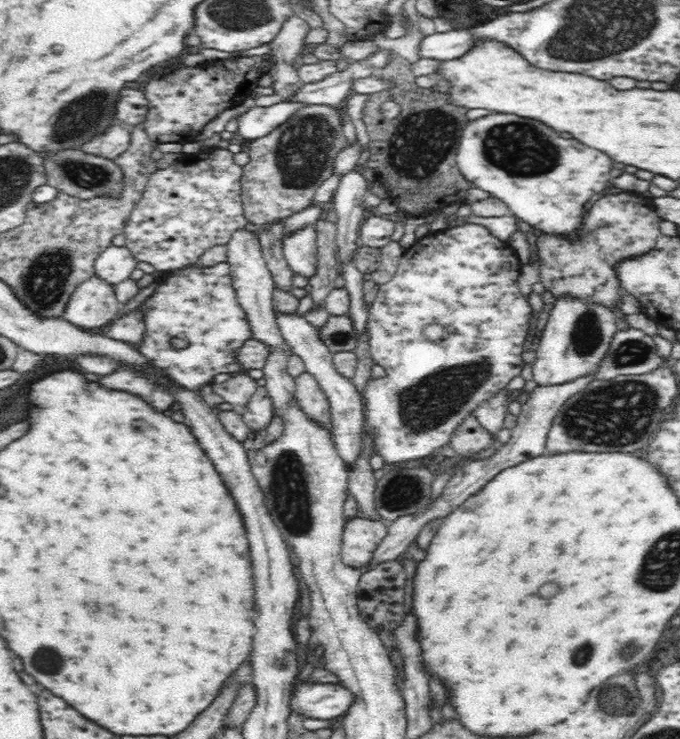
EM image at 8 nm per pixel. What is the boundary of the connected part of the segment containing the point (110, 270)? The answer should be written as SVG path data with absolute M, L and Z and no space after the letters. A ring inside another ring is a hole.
M111 245L94 260L91 277L113 288L124 280L128 280L136 267L136 261L132 259L127 248Z

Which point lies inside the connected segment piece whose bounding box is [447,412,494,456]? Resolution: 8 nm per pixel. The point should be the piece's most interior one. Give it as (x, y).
(469, 436)

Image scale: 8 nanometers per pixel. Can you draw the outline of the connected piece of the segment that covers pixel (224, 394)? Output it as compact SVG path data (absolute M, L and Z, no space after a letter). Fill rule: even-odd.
M246 374L232 376L218 384L213 383L214 392L220 395L222 402L230 404L237 412L246 408L257 388L255 380Z

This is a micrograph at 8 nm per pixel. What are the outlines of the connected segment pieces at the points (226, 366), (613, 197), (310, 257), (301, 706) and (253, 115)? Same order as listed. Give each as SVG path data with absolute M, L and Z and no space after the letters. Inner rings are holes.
M218 262L211 268L194 270L192 266L182 271L174 271L160 276L161 283L150 299L150 308L146 312L144 344L138 350L144 356L152 359L156 365L162 367L171 378L190 389L196 390L198 385L211 381L218 373L233 373L238 371L233 364L232 351L242 342L249 339L248 325L244 311L236 302L234 289L231 287L228 265ZM172 337L179 337L188 341L188 346L176 349L170 344Z
M606 194L600 200L596 200L590 207L584 218L584 232L580 237L574 238L573 241L560 241L559 238L542 237L536 238L536 246L540 260L539 266L540 282L544 288L550 291L554 296L562 293L572 293L588 301L598 302L610 308L618 305L620 300L620 291L618 281L614 278L611 266L618 262L621 258L628 258L629 255L644 254L645 251L650 250L654 241L661 235L659 231L659 224L661 218L656 216L654 208L650 208L648 204L651 202L644 202L638 200L632 194Z
M310 226L282 243L284 261L296 278L304 280L316 278L318 257L314 241L313 226Z
M318 683L301 685L291 696L291 709L310 718L333 719L344 716L356 704L355 691L348 686Z
M278 102L268 108L252 105L236 118L236 136L247 141L267 136L272 130L284 124L288 116L300 105L302 104L288 104L287 102Z

